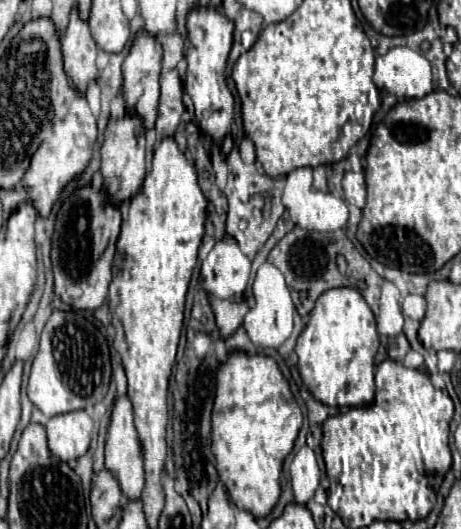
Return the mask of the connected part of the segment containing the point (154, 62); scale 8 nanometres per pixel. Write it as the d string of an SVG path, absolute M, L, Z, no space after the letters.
M139 32L127 58L123 60L123 100L125 100L125 112L141 118L145 130L153 128L157 120L159 74L161 74L161 46L157 44L155 36L147 36L147 32Z

